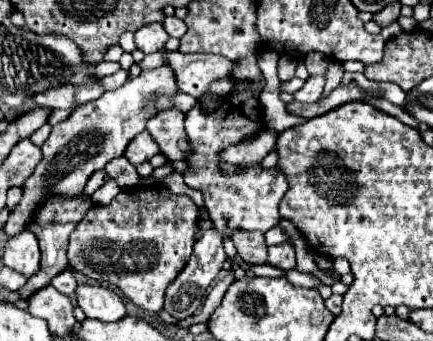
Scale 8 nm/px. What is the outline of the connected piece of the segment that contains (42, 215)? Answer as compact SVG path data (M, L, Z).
M83 196L77 198L49 198L35 214L35 222L29 224L29 230L39 238L39 246L41 246L41 268L37 270L37 274L33 274L27 284L17 292L21 300L27 300L33 292L41 290L45 284L49 284L59 272L67 270L67 242L69 242L69 234L73 232L73 228L81 222L81 218L87 214L87 210L91 208L91 200L85 200Z

